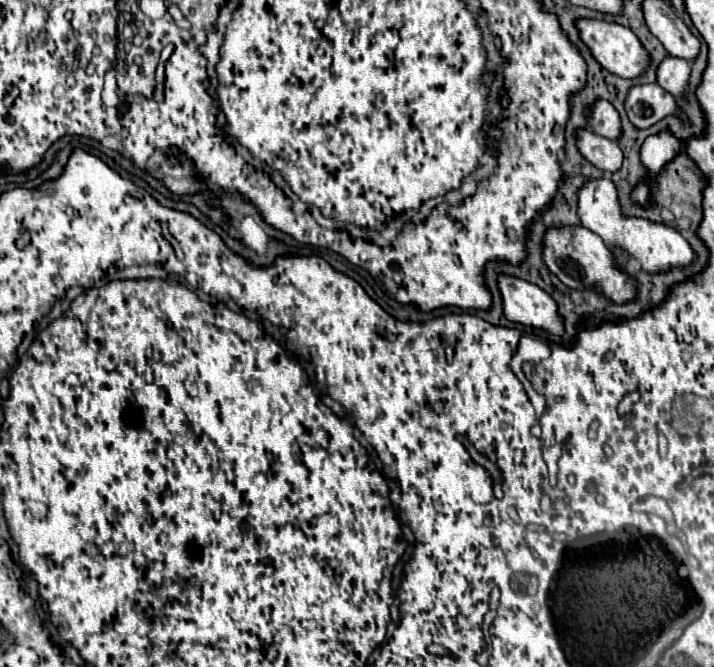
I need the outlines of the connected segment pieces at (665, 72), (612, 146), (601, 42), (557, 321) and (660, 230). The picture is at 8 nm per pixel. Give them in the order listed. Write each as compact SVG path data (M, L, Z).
M665 56L657 66L657 84L673 96L683 96L685 84L689 80L689 62L675 56Z
M577 128L575 130L575 144L583 158L597 166L599 170L615 172L621 166L623 152L617 146L617 142L607 140L599 134L593 134L589 128Z
M579 18L575 20L575 26L579 30L579 38L585 42L585 46L591 50L593 58L609 72L621 76L621 78L637 78L645 72L645 66L649 62L649 56L645 48L641 46L639 38L625 26L617 22L605 22L605 20L591 20L591 18Z
M507 274L497 276L497 286L507 320L543 328L549 334L563 334L563 320L557 312L557 304L545 290L523 278Z
M609 178L587 180L577 190L577 216L585 228L601 236L607 244L615 244L627 250L635 260L641 262L643 270L647 272L659 272L669 266L685 266L693 260L691 246L675 228L639 218L623 218L617 202L617 190Z

